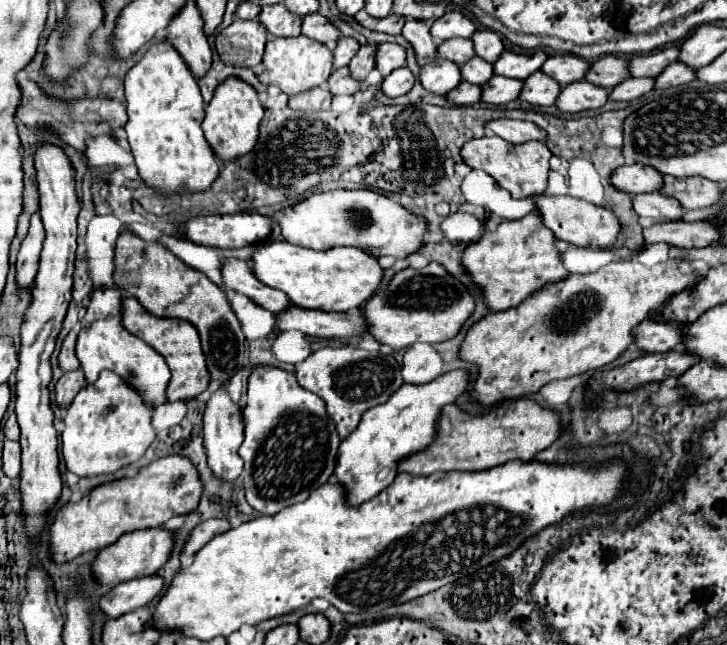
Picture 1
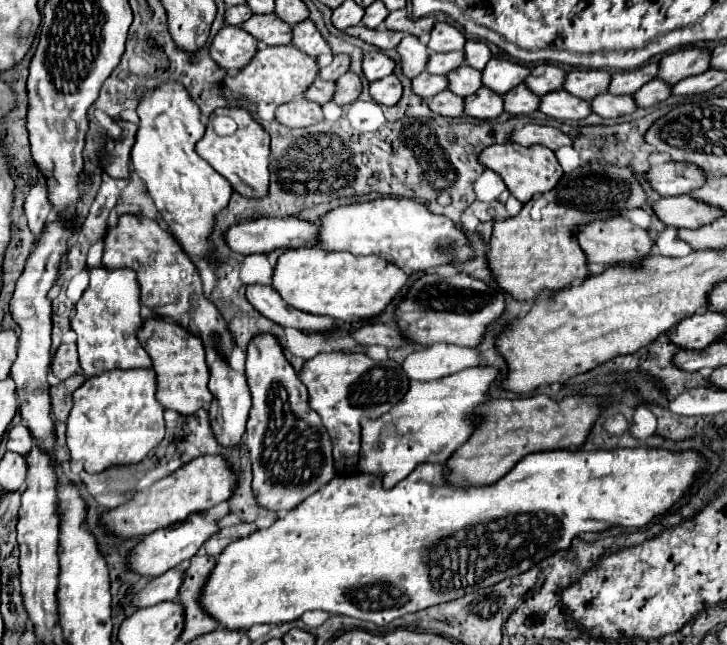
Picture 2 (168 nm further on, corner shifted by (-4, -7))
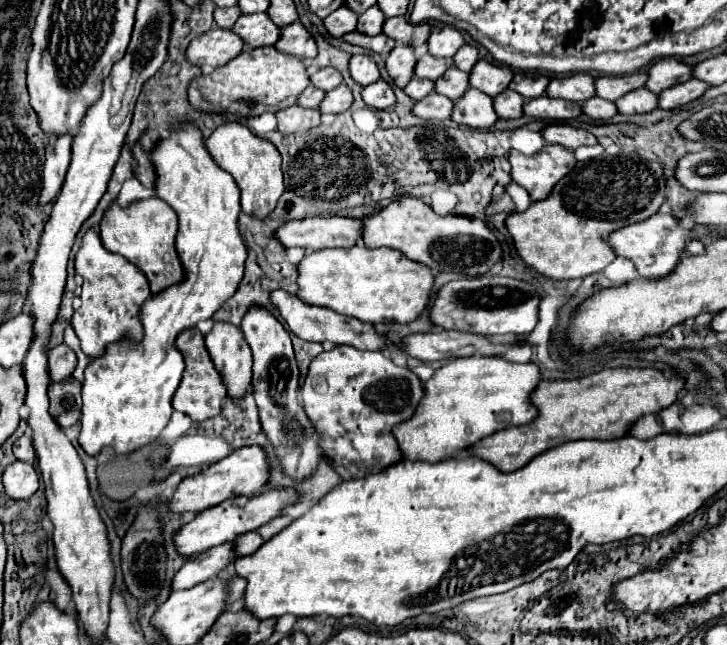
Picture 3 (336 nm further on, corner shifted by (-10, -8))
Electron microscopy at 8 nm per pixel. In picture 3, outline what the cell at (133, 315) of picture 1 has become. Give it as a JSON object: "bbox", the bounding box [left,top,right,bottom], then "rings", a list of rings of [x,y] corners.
{"bbox":[172,327,226,421],"rings":[[[196,327],[184,329],[176,337],[176,349],[184,355],[186,371],[184,371],[184,381],[180,383],[180,387],[174,393],[172,407],[176,411],[188,415],[192,421],[206,421],[210,417],[216,417],[220,413],[220,403],[226,397],[226,389],[222,387],[222,379],[220,379],[218,371],[214,369],[214,363],[210,361],[202,333]]]}

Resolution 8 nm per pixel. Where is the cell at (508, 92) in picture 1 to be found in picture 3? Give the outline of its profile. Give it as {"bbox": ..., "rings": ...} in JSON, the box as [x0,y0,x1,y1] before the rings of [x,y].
{"bbox":[452,89,498,129],"rings":[[[468,89],[464,93],[464,97],[460,97],[456,101],[454,111],[452,111],[452,121],[473,129],[492,127],[498,121],[492,97],[476,91],[476,89]]]}

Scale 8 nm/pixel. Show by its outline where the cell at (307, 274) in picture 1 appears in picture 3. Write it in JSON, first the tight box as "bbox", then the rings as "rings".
{"bbox":[296,245,432,323],"rings":[[[360,245],[348,249],[324,249],[304,255],[298,263],[296,297],[308,305],[328,307],[340,315],[356,317],[362,323],[410,323],[428,303],[432,291],[432,269],[412,263],[396,249],[366,249]]]}

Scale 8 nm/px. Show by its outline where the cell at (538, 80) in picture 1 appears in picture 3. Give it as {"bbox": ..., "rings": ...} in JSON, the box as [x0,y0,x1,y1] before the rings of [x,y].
{"bbox":[494,89,526,119],"rings":[[[512,89],[502,91],[500,95],[494,97],[496,113],[498,113],[498,117],[502,117],[502,119],[522,117],[522,115],[524,115],[524,103],[526,103],[526,99],[524,99],[520,93],[512,91]]]}

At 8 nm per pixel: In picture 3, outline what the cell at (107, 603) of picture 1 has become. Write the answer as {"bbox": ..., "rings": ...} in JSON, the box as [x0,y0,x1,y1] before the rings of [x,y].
{"bbox":[172,543,234,591],"rings":[[[224,543],[224,545],[212,547],[210,551],[196,555],[194,559],[188,559],[180,567],[180,571],[174,575],[172,591],[192,589],[194,585],[216,577],[216,573],[220,569],[224,569],[232,561],[232,557],[234,557],[232,555],[232,543]]]}

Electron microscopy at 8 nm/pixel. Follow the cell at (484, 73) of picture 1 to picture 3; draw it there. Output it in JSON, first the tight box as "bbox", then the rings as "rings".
{"bbox":[436,67,470,99],"rings":[[[450,67],[438,81],[436,81],[436,93],[446,95],[450,99],[460,99],[464,91],[470,89],[470,73],[460,71],[458,67]]]}

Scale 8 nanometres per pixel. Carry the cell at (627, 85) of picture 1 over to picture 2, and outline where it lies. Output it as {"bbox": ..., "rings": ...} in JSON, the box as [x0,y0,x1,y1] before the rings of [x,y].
{"bbox":[590,94,636,118],"rings":[[[598,94],[592,102],[590,108],[594,114],[602,116],[602,118],[618,118],[624,114],[630,114],[636,110],[634,100],[624,94],[624,96],[612,96],[612,94]]]}

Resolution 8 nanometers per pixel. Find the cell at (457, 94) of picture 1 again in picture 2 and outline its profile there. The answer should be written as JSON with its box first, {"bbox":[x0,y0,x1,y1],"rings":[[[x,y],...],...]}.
{"bbox":[426,90,464,118],"rings":[[[444,90],[442,94],[436,94],[434,98],[428,98],[426,102],[428,102],[430,110],[440,114],[440,116],[456,118],[456,116],[462,116],[462,112],[464,112],[464,98],[458,98],[450,90]]]}

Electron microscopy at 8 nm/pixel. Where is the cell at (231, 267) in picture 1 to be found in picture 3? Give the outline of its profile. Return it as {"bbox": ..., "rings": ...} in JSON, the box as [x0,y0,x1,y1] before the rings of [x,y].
{"bbox":[270,289,386,351],"rings":[[[282,289],[272,291],[270,301],[272,301],[272,305],[276,305],[276,309],[280,309],[280,315],[288,323],[290,331],[304,341],[318,341],[318,343],[330,341],[334,345],[350,345],[350,347],[368,349],[368,351],[380,351],[386,347],[386,337],[382,333],[378,333],[374,329],[374,325],[370,325],[370,323],[360,323],[358,319],[348,319],[346,315],[340,315],[332,309],[308,307],[306,303],[300,303],[300,299],[296,299],[296,295],[290,295]]]}

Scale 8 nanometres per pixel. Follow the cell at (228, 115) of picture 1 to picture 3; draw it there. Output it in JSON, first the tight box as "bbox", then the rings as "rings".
{"bbox":[206,121,284,217],"rings":[[[226,121],[216,127],[216,131],[212,131],[212,135],[206,139],[206,149],[210,151],[212,159],[238,183],[242,191],[242,211],[248,215],[268,217],[274,211],[276,201],[284,193],[278,149],[268,139],[256,137],[246,125],[238,121]]]}

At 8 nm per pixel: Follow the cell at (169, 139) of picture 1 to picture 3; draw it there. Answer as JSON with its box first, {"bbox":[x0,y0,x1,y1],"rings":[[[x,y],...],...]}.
{"bbox":[80,121,246,457],"rings":[[[192,121],[174,123],[170,135],[152,149],[156,171],[156,195],[178,215],[176,251],[186,279],[152,295],[142,307],[142,343],[116,343],[106,355],[92,361],[84,371],[80,447],[96,457],[106,447],[116,455],[128,455],[150,445],[164,431],[172,415],[172,395],[184,373],[184,359],[174,347],[180,331],[210,319],[214,311],[234,295],[246,261],[246,247],[238,233],[240,189],[230,173],[220,169],[204,147],[204,135]]]}

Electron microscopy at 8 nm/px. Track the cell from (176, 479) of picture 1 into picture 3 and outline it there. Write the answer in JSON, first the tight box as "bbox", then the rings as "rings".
{"bbox":[166,447,268,513],"rings":[[[242,447],[232,451],[228,457],[220,459],[218,463],[212,463],[212,467],[194,473],[190,477],[184,477],[172,499],[166,503],[166,507],[172,513],[200,513],[208,507],[214,507],[226,499],[240,497],[240,495],[256,495],[262,485],[268,481],[268,465],[266,465],[266,455],[260,447]]]}

